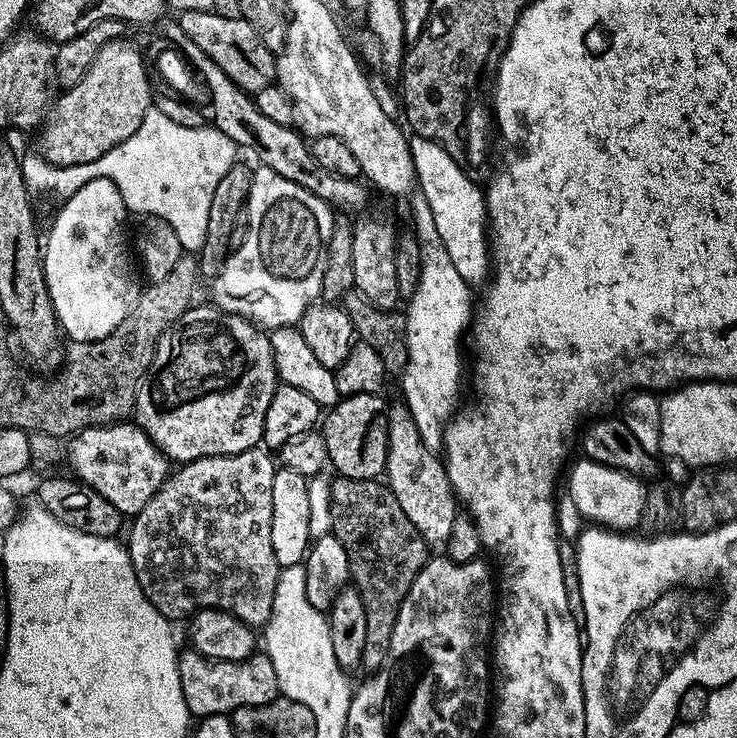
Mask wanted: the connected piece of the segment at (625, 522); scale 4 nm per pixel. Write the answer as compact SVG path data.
M580 458L580 461L570 468L566 472L566 480L568 476L566 493L574 500L578 506L578 513L589 525L610 528L613 532L625 534L641 527L640 519L648 493L645 481L641 477L631 476L622 470L614 470L610 466L602 466L587 458Z

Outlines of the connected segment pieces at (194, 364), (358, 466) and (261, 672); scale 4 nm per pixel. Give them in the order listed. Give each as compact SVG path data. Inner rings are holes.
M211 303L193 306L183 312L167 333L161 336L152 364L148 367L148 374L142 381L142 387L136 394L136 406L134 409L135 423L139 424L148 437L156 444L157 448L172 462L187 462L197 460L203 456L225 456L226 454L238 454L242 450L250 450L257 447L264 439L264 419L266 410L270 406L270 398L274 398L274 390L278 383L276 367L274 366L274 350L270 346L270 335L258 324L253 324L245 316L236 316L232 312L224 312Z
M354 394L353 396L343 397L337 404L333 404L327 409L326 415L322 420L322 431L324 433L324 441L326 442L326 454L328 455L329 465L334 469L335 475L346 480L375 480L385 475L384 467L386 466L386 458L388 457L388 409L389 401L384 401L385 397L380 394Z
M191 650L180 652L180 681L186 706L193 717L223 716L242 706L258 706L280 696L280 679L274 674L274 662L267 654L253 654L246 660L226 662L207 660Z

